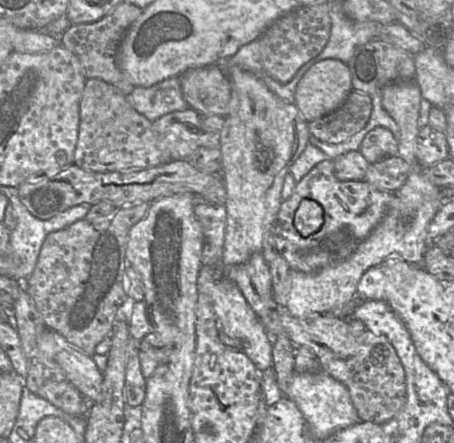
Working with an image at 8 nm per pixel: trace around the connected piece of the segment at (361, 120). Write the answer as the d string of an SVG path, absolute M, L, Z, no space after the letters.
M353 89L337 110L308 122L308 129L324 143L339 144L363 130L371 113L371 96Z

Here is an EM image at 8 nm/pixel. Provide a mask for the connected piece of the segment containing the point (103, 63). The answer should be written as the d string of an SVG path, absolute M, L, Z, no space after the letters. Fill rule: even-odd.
M122 2L109 14L92 23L70 25L59 37L59 44L75 54L80 61L84 76L105 81L120 90L125 96L135 87L120 69L118 52L122 40L130 26L141 15L142 9Z

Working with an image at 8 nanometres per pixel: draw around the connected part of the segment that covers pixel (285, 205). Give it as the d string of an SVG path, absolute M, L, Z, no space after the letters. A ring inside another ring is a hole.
M327 158L314 166L309 173L298 181L292 195L282 201L276 221L271 230L271 243L276 252L286 260L291 270L304 273L317 271L347 259L384 218L394 198L395 193L376 189L364 180L338 180L334 175L334 160ZM304 199L317 202L322 207L324 214L322 227L308 237L299 234L293 224L295 212L300 202Z

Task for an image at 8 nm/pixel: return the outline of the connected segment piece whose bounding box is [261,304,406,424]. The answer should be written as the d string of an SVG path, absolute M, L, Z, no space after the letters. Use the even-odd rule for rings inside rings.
M278 304L277 308L270 312L269 317L262 318L261 323L267 336L285 333L295 346L310 348L319 360L319 371L330 375L348 389L351 401L361 421L376 424L384 423L394 417L405 403L405 371L394 347L386 337L370 330L365 330L356 335L350 330L347 319L335 317L331 314L295 317Z

